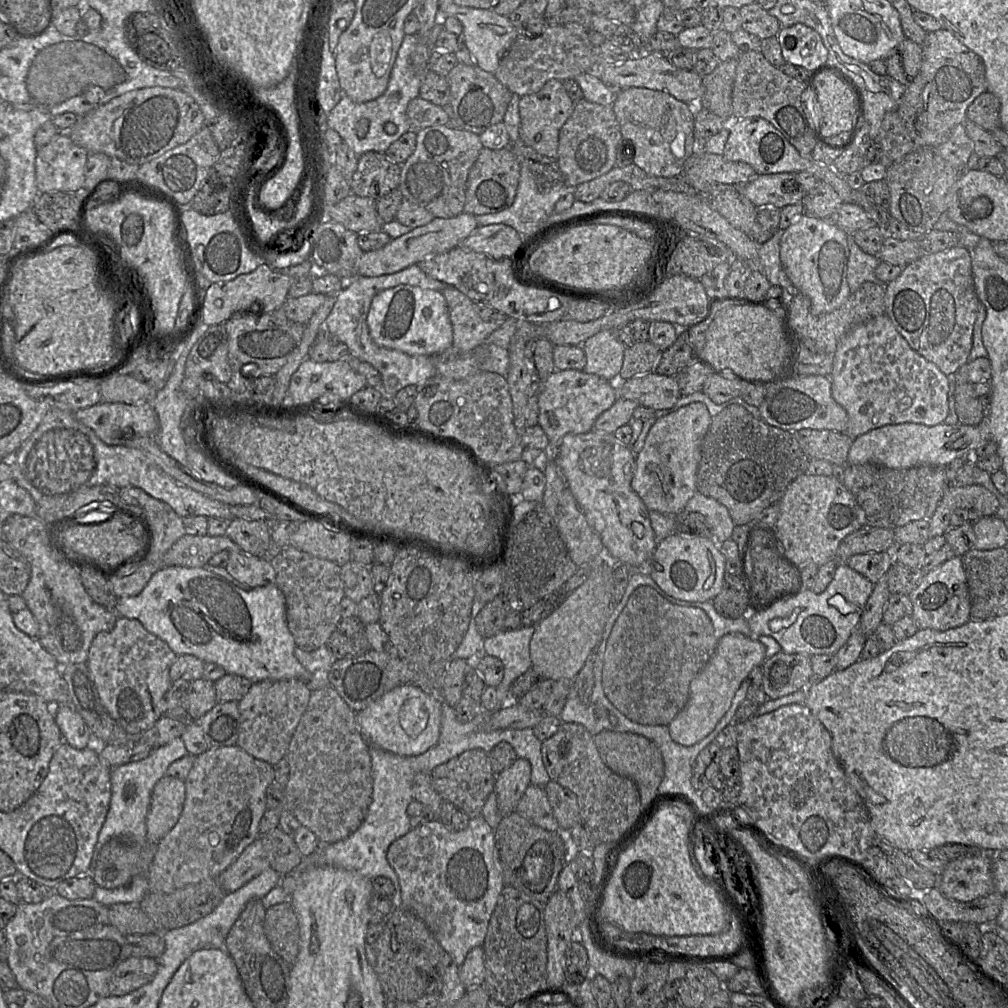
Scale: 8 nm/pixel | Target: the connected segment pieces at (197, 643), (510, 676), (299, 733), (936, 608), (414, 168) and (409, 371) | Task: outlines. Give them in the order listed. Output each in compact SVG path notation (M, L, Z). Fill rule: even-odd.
M169 566L158 570L149 580L142 592L137 596L119 597L114 611L120 617L138 620L145 629L168 644L171 650L179 655L193 655L203 662L212 662L222 666L228 674L236 674L247 678L252 683L263 680L284 680L298 679L304 683L311 680L312 674L305 669L294 656L296 647L294 638L289 631L286 619L286 602L283 592L275 584L268 584L260 587L252 587L249 591L244 591L229 582L222 576L214 574L201 568L189 568L179 566Z
M522 626L516 630L501 630L494 636L483 640L482 648L486 655L501 660L504 675L496 687L500 707L510 700L510 689L513 682L532 667L530 642L535 626Z
M329 685L311 692L307 708L295 729L286 754L286 759L289 764L289 780L284 789L284 795L286 800L285 810L294 815L302 826L311 830L318 837L321 844L332 844L346 839L361 826L367 816L373 795L373 779L369 746L369 743L358 728L354 711L350 709L347 703L333 687Z
M955 555L923 576L918 586L908 595L912 614L919 629L945 631L959 627L970 618L970 597L962 557Z
M444 125L422 129L416 133L416 147L413 154L401 165L397 189L404 200L426 210L434 218L454 218L463 213L468 175L482 148L479 135L467 131L451 130Z
M412 265L399 272L377 277L358 277L348 280L338 292L337 300L324 321L324 331L328 332L334 342L345 343L348 351L356 358L371 364L382 376L382 397L394 397L408 385L418 385L436 375L434 358L428 355L409 355L397 349L377 345L370 336L367 315L373 297L389 288L398 285L410 285L422 289L431 289L442 293L447 286L444 282L427 276L417 265Z

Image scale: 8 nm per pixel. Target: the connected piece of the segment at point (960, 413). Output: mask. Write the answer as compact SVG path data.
M956 382L954 388L955 411L962 425L976 426L984 418L984 412L976 395L974 385L969 382Z

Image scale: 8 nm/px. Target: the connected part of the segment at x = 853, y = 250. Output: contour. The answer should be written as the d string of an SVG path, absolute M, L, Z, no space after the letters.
M848 237L848 248L847 283L850 293L854 293L865 282L883 284L875 276L875 269L880 263L878 257L863 252L852 237Z

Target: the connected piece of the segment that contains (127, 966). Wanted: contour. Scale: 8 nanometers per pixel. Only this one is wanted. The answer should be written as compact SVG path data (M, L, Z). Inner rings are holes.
M129 957L116 968L109 996L123 996L150 982L158 970L157 960L148 957Z

